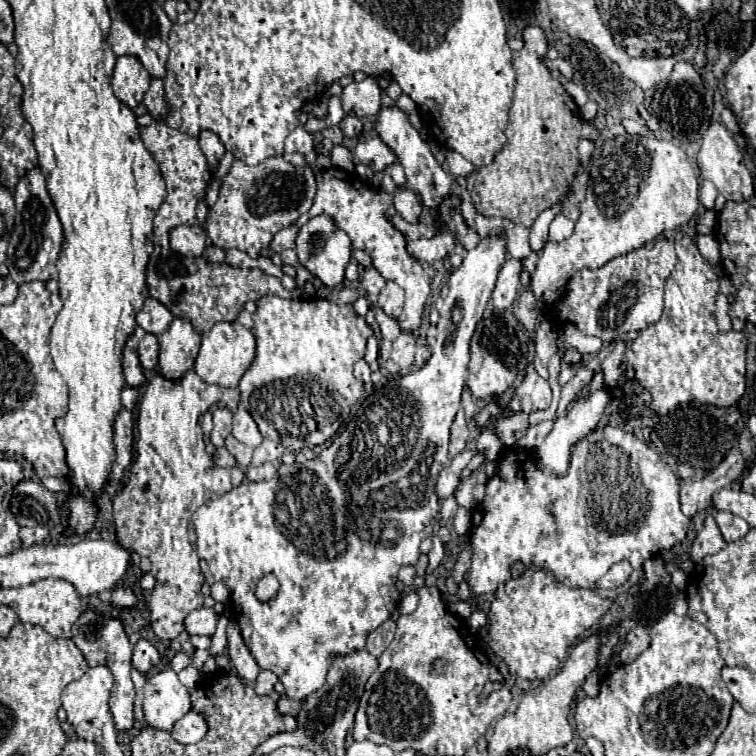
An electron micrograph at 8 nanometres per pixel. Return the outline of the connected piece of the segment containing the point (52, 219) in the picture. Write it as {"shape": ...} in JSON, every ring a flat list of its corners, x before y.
{"shape":[[36,166,28,170,20,182,14,188,14,200,16,200,16,230,12,232,10,244,8,244,8,258,6,266,10,270,10,276,16,284,34,282,34,280,50,280,56,278,56,262,62,252,64,244,64,230,58,220,56,208,52,204,52,198,46,190,46,178,42,176,42,170]]}

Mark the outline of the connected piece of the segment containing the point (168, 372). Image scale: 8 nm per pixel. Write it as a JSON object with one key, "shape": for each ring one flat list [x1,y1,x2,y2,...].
{"shape":[[176,318,158,340,160,340,158,372,170,380,182,378,184,372,192,368,198,356,200,334,194,330,190,320]]}

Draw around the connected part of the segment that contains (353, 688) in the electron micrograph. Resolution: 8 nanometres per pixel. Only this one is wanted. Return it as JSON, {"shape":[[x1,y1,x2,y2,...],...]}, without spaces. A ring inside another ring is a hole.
{"shape":[[366,650,352,652,348,656,336,656,332,660,332,668,328,670,328,678,320,690,310,694,300,712,296,714,296,730,286,732,292,746,300,746,312,752,320,750,340,750,346,746,346,736,354,726,354,714,358,710,358,698,364,692,364,684,370,674,376,670,378,662]]}

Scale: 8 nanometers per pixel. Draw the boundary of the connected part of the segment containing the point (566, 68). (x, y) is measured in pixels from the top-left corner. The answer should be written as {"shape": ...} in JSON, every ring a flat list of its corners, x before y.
{"shape":[[558,57,557,59,550,60,548,58,544,58,544,63,550,70,556,68,558,69,561,74,567,79,567,80,572,80,573,77,573,68,571,64,566,61,565,59]]}

